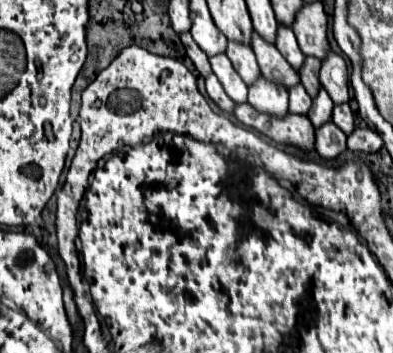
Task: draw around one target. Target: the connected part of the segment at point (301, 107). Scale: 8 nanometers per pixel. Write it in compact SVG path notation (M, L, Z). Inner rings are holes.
M297 83L295 87L289 87L289 111L305 115L309 107L311 107L311 97L307 95L305 87L301 83Z

